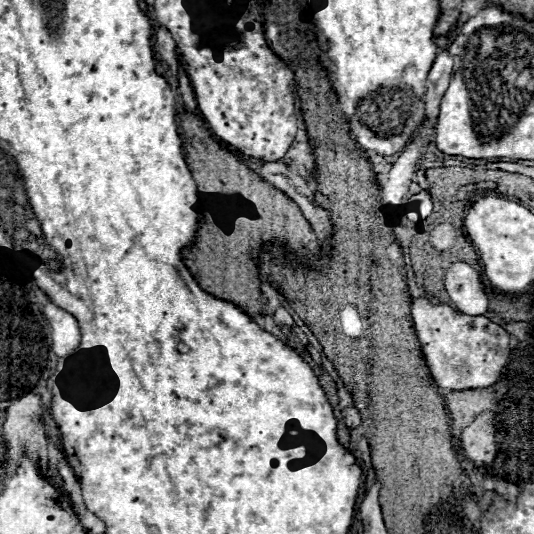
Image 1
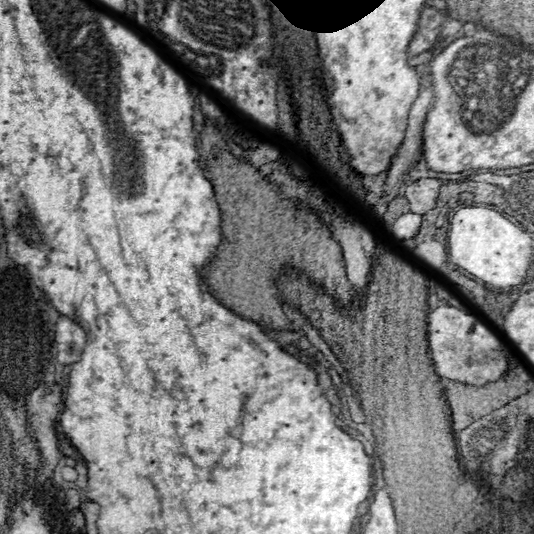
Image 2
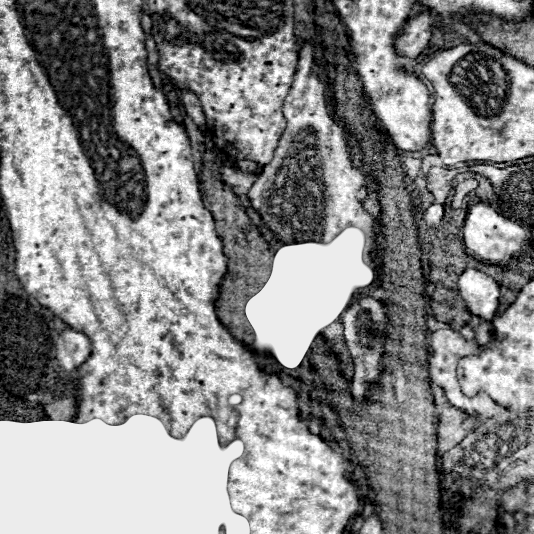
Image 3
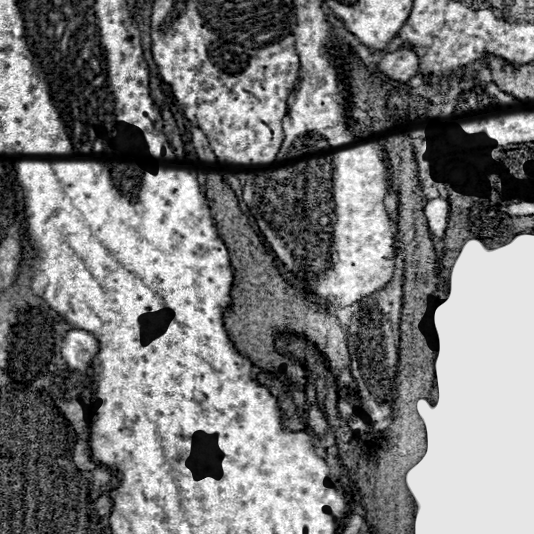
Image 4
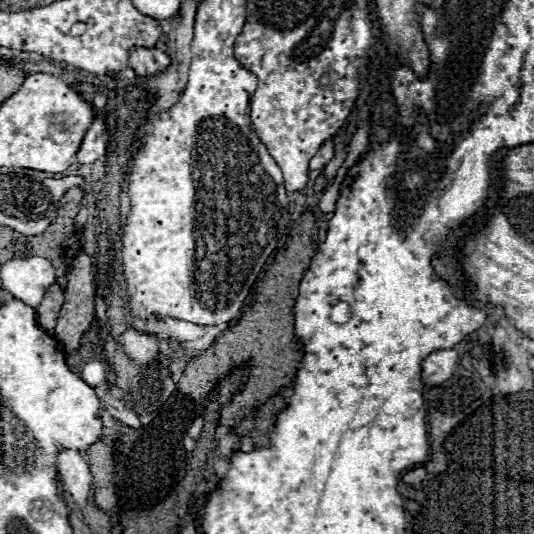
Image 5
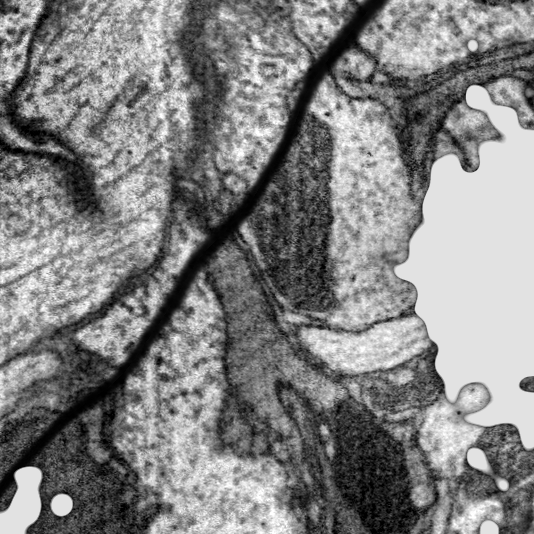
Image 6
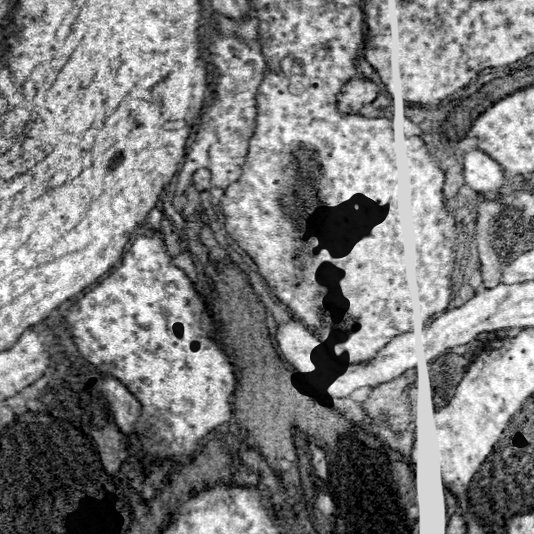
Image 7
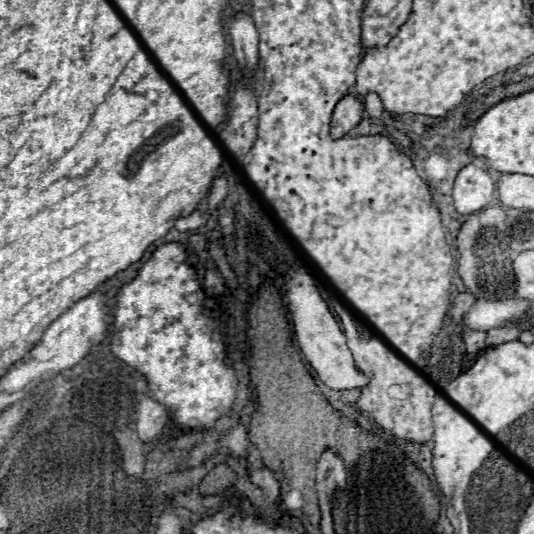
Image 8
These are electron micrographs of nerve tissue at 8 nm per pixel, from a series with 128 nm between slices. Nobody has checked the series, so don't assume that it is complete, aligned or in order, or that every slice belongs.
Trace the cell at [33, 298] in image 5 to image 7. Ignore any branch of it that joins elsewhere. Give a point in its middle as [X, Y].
[533, 264]

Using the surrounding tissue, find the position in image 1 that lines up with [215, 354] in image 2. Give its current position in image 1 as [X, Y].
[210, 360]

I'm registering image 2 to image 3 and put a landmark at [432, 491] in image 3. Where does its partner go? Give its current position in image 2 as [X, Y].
[442, 479]

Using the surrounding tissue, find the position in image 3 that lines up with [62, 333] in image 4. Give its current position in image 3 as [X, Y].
[63, 344]

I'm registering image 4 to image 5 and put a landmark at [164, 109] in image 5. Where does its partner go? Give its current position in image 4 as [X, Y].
[371, 125]

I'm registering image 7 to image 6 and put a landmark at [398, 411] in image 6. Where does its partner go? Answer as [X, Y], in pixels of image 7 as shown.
[397, 417]

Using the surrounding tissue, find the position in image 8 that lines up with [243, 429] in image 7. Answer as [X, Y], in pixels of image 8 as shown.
[259, 422]

